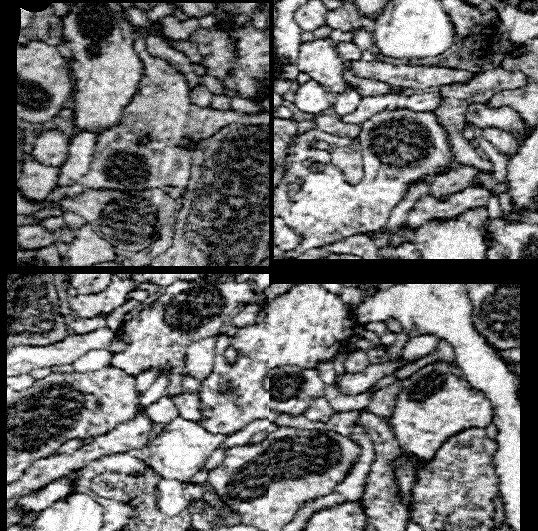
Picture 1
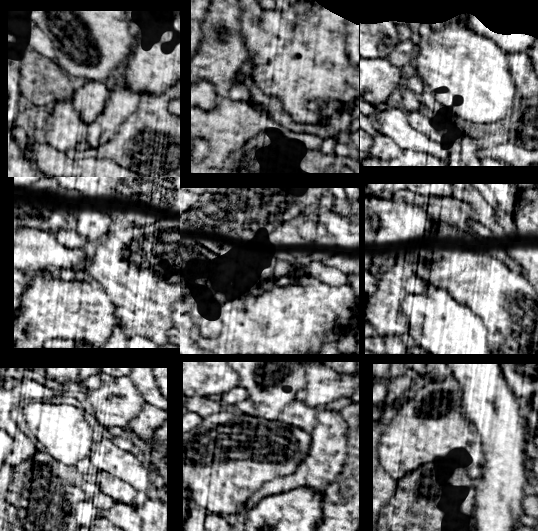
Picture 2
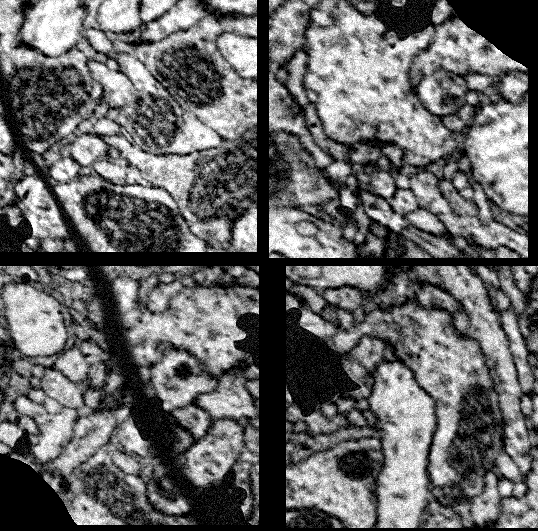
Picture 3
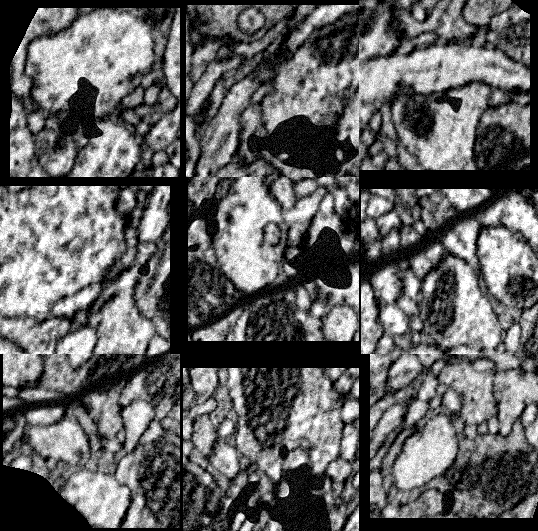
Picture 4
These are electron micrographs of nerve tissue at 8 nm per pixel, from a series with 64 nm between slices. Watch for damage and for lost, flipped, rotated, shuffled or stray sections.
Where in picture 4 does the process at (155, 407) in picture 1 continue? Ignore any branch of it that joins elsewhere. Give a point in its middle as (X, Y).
(351, 411)

